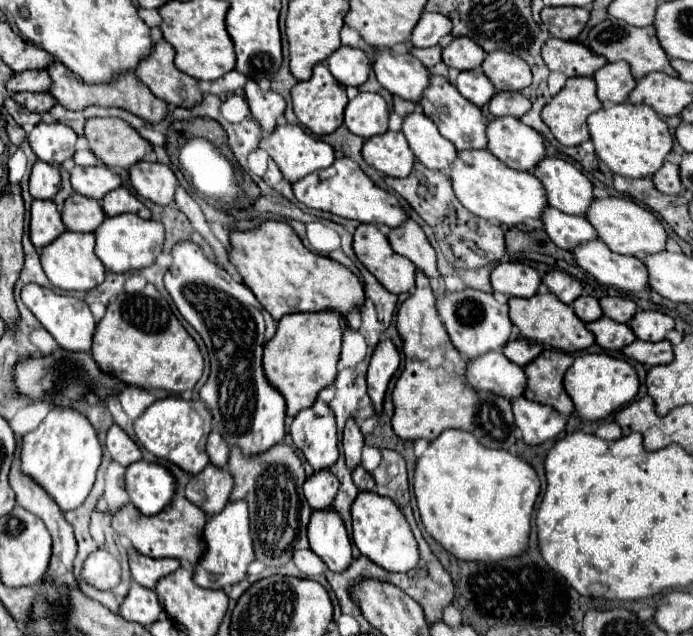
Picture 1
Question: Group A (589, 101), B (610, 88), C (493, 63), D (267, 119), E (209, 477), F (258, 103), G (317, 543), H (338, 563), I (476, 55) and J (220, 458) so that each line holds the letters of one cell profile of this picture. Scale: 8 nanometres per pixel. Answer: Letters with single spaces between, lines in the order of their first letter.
A
B
C
D F
E
G H
I
J

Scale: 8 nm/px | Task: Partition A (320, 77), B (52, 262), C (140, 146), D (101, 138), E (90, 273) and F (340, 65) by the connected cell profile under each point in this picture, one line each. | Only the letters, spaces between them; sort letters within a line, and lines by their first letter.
A
B E
C D
F

